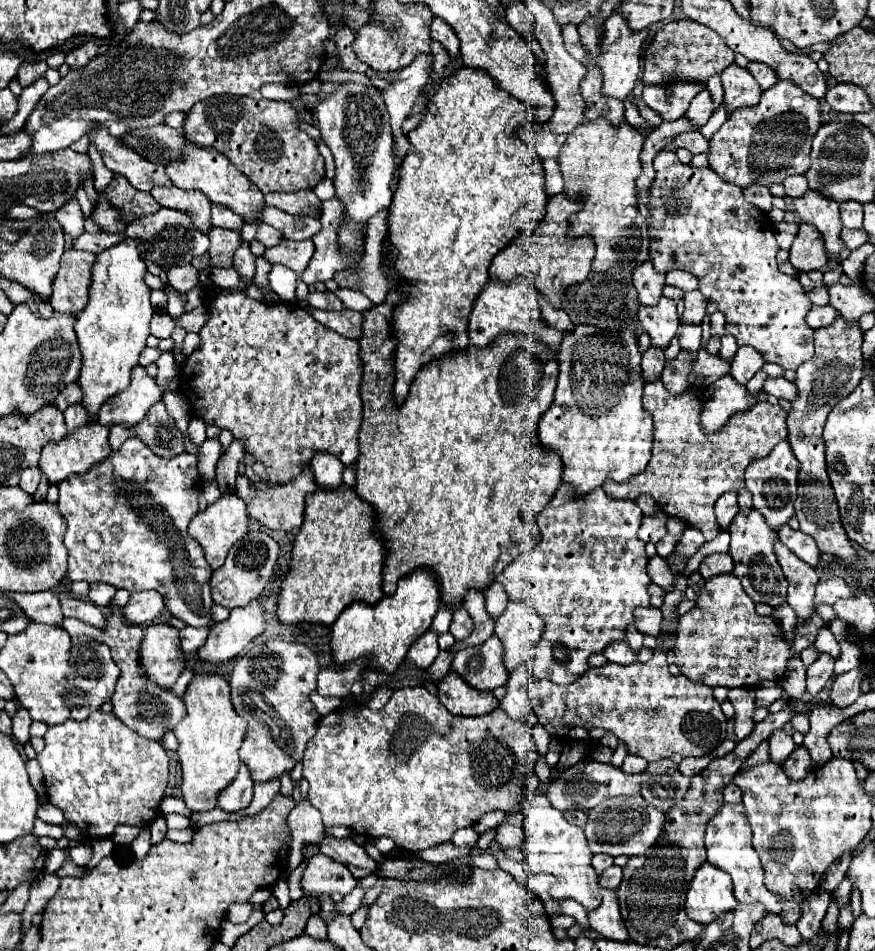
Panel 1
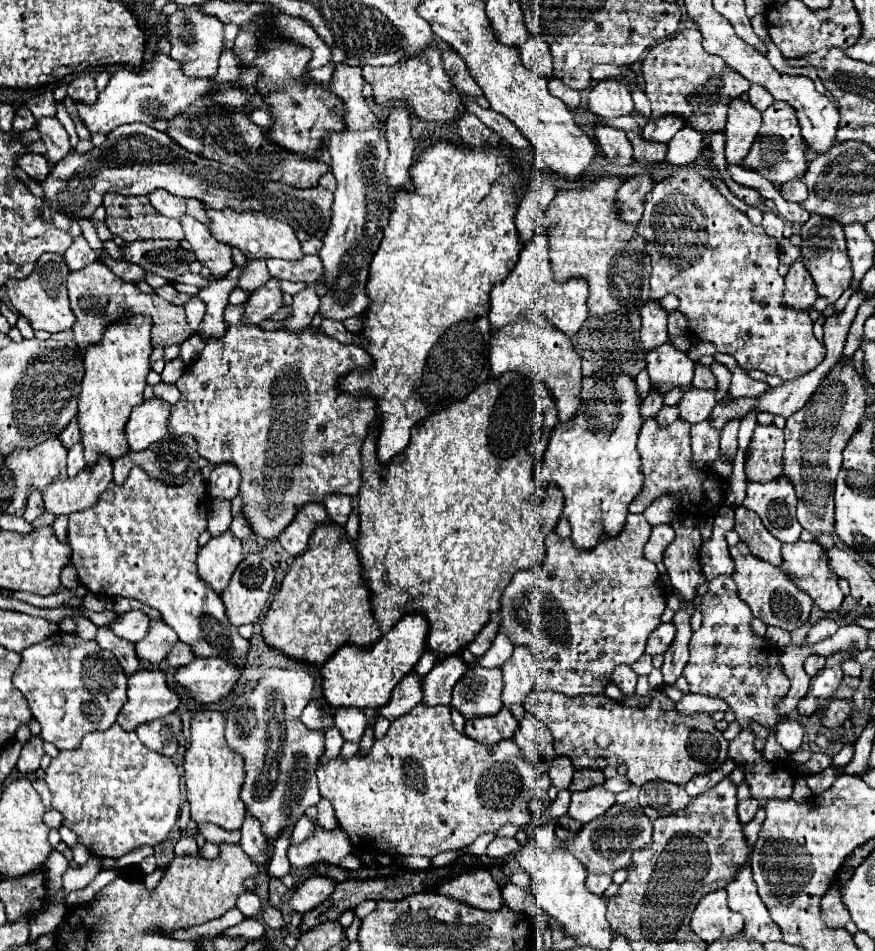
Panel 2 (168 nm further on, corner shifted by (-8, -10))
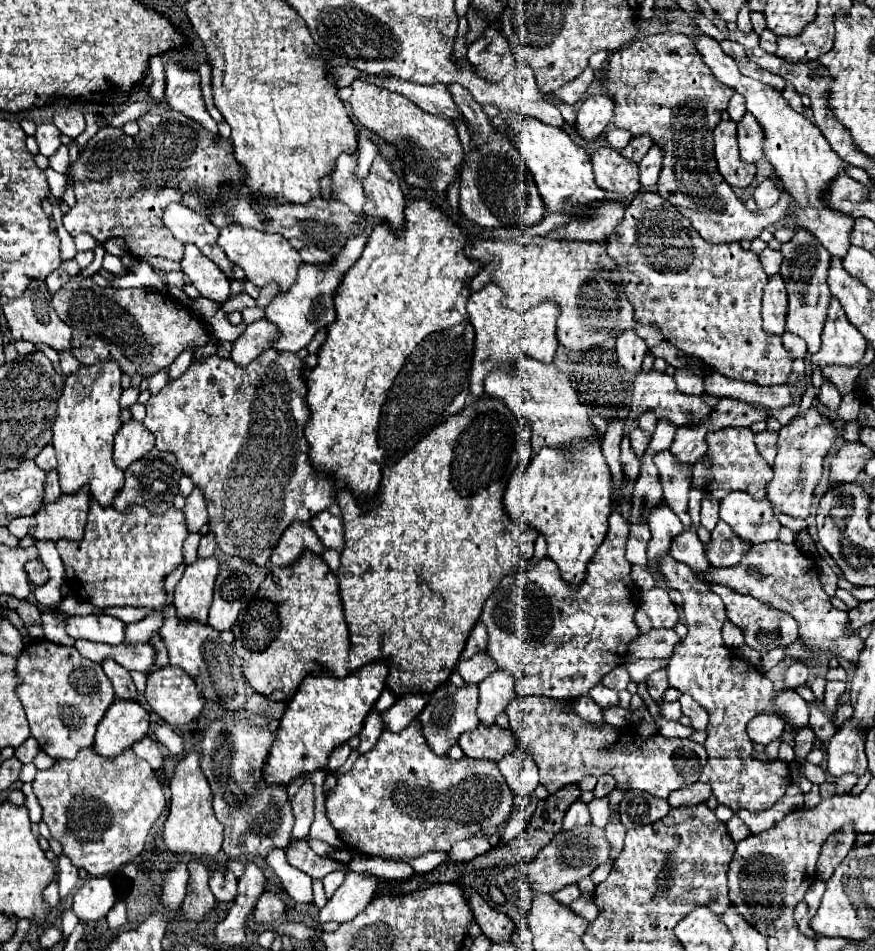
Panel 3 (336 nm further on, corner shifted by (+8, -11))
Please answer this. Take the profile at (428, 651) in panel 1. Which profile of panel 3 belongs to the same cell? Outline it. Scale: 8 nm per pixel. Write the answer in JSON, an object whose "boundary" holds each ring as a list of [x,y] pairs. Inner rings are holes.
{"boundary":[[[372,711],[372,713],[366,717],[364,727],[362,727],[362,731],[360,731],[360,747],[358,747],[358,751],[360,751],[360,753],[370,751],[370,749],[376,745],[376,741],[378,741],[378,737],[380,737],[382,729],[384,729],[382,713],[380,713],[380,711]]]}

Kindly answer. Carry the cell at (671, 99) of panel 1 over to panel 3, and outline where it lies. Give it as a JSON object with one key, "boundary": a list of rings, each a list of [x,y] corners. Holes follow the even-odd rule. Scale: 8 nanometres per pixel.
{"boundary":[[[634,135],[634,137],[630,139],[630,143],[620,151],[620,155],[626,157],[626,159],[630,159],[630,161],[640,163],[642,157],[648,153],[650,147],[652,147],[652,139],[650,139],[648,135],[640,135],[640,137]]]}

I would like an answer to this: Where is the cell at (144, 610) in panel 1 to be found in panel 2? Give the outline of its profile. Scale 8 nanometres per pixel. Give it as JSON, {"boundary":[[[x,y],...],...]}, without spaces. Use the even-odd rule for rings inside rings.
{"boundary":[[[124,612],[124,614],[118,614],[114,618],[114,622],[108,624],[108,628],[118,636],[118,638],[124,638],[124,640],[130,640],[130,642],[140,642],[144,638],[144,634],[148,632],[148,624],[150,624],[150,618],[144,614],[144,612]]]}

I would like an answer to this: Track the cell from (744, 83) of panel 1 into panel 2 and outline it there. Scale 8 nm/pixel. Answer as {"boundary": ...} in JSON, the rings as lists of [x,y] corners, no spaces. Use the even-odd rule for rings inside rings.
{"boundary":[[[732,100],[728,106],[728,124],[726,124],[726,144],[724,144],[724,156],[728,166],[736,164],[742,166],[746,154],[750,152],[750,146],[756,138],[756,132],[762,124],[762,114],[752,108],[752,104],[744,100]]]}

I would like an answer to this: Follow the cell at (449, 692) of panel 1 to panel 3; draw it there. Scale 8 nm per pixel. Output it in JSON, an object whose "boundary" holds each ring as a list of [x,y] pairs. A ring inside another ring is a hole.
{"boundary":[[[478,725],[474,731],[462,733],[458,745],[466,757],[500,761],[506,753],[512,753],[516,747],[516,737],[512,737],[510,729],[502,729],[498,725]]]}

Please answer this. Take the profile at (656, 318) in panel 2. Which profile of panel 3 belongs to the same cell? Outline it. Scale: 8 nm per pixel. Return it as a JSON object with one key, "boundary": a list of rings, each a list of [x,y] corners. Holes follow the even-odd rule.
{"boundary":[[[628,329],[628,333],[622,333],[616,341],[616,353],[620,365],[624,365],[628,371],[638,371],[642,367],[642,359],[646,355],[648,347],[642,337],[636,335],[634,329]]]}

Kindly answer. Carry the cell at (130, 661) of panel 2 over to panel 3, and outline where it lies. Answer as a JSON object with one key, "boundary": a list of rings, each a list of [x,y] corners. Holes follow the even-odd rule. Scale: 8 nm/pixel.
{"boundary":[[[102,661],[102,669],[108,675],[108,679],[112,681],[112,687],[116,691],[118,699],[136,699],[136,685],[132,683],[130,673],[122,667],[116,665],[116,661]]]}

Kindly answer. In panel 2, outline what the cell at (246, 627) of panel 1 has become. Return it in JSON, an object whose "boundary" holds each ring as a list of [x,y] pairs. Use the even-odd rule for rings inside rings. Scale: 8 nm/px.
{"boundary":[[[194,658],[188,666],[182,666],[174,674],[174,684],[178,684],[188,698],[196,704],[214,704],[228,696],[238,680],[238,670],[224,658],[200,660]]]}

